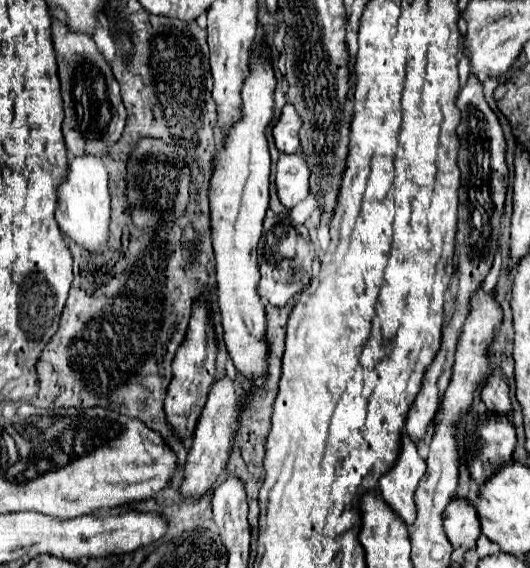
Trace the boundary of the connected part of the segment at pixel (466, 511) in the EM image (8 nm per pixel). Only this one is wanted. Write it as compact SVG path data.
M451 500L443 512L443 528L453 548L475 548L481 526L475 508L467 500Z

